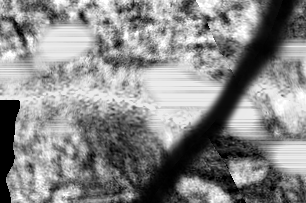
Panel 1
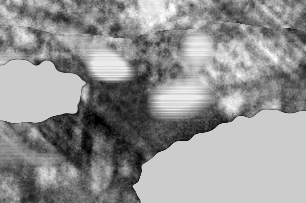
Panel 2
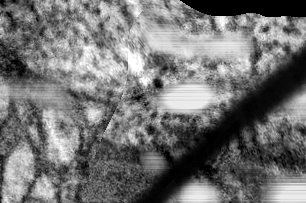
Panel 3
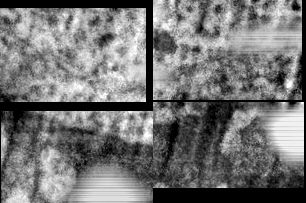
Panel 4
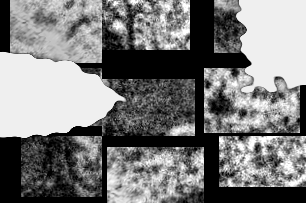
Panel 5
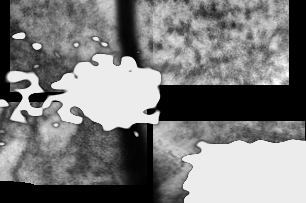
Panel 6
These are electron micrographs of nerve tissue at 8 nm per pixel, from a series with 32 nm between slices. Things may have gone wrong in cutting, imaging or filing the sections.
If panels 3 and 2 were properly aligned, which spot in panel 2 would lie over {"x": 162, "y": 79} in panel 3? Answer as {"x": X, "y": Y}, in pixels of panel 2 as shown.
{"x": 112, "y": 23}

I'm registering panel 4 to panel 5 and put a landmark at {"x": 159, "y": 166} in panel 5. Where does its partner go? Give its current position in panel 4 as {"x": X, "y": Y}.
{"x": 194, "y": 88}

